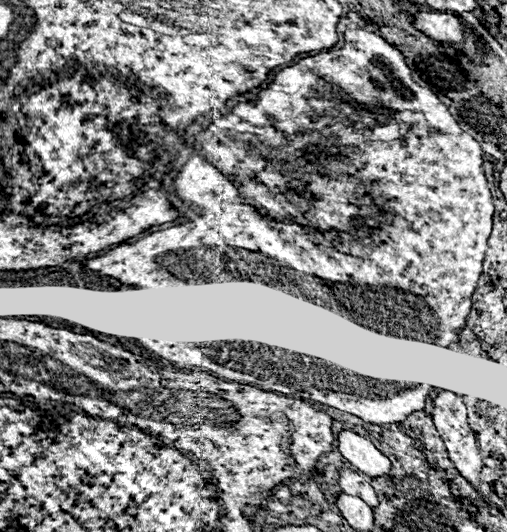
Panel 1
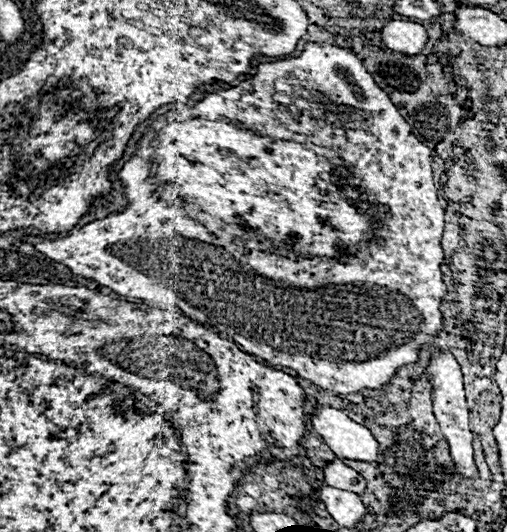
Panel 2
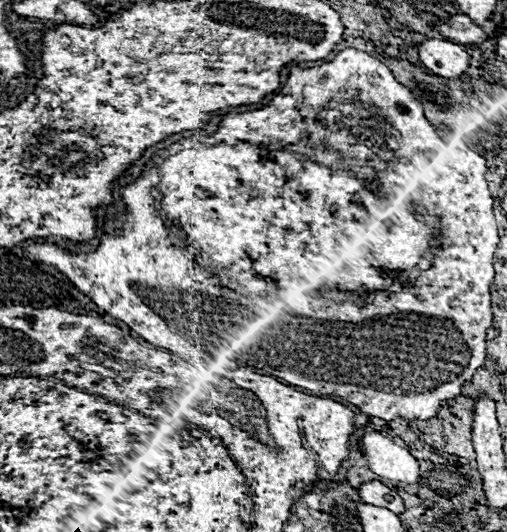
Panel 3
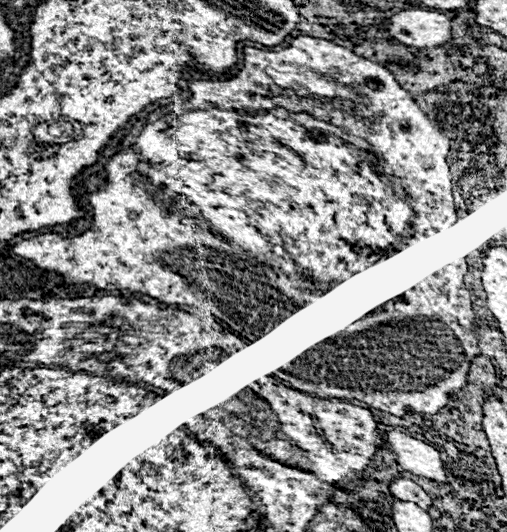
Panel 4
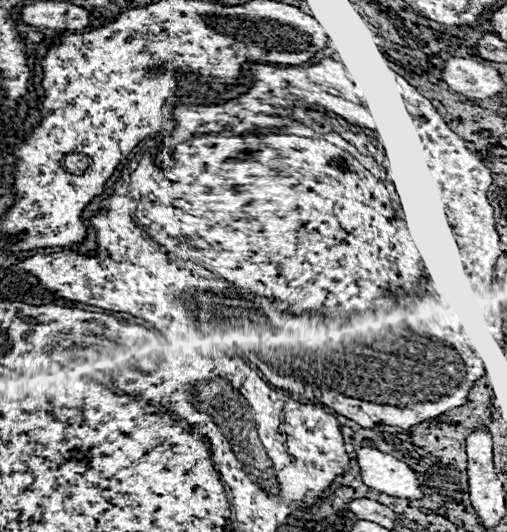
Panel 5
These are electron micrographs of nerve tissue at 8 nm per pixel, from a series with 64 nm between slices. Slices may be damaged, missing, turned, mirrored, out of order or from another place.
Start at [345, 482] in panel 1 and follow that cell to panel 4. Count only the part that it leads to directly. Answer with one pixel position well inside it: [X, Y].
[406, 490]

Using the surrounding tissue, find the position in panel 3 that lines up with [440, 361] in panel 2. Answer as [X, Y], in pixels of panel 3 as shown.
[475, 391]

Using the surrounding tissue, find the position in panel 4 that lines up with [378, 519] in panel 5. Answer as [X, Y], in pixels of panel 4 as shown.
[421, 507]

